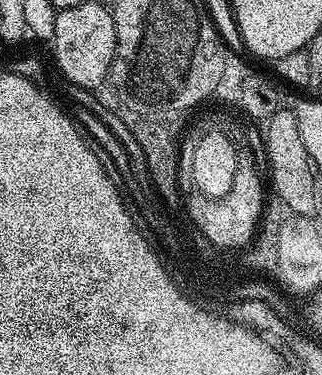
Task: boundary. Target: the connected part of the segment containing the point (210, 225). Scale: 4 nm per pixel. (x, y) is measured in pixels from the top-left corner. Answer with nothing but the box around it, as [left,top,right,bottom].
[187,145,266,247]

